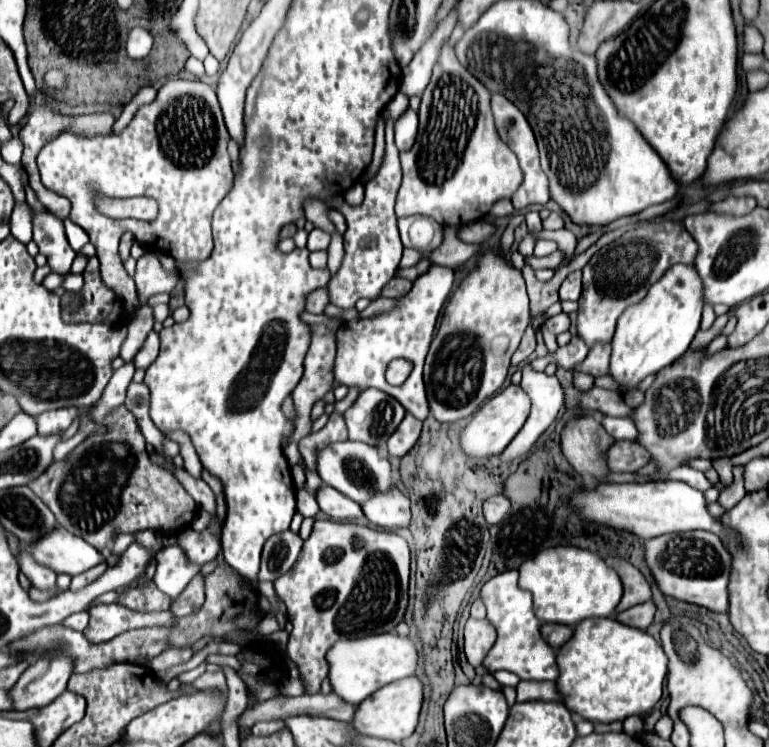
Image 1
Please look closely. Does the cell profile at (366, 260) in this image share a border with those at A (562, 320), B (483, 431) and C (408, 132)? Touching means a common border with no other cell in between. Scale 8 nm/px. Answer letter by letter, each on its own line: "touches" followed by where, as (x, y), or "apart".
A: apart
B: apart
C: touches (393, 129)

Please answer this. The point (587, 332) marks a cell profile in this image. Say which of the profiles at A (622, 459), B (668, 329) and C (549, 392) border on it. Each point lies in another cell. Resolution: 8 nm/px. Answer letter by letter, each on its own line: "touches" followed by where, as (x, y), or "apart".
A: apart
B: touches (646, 294)
C: apart

